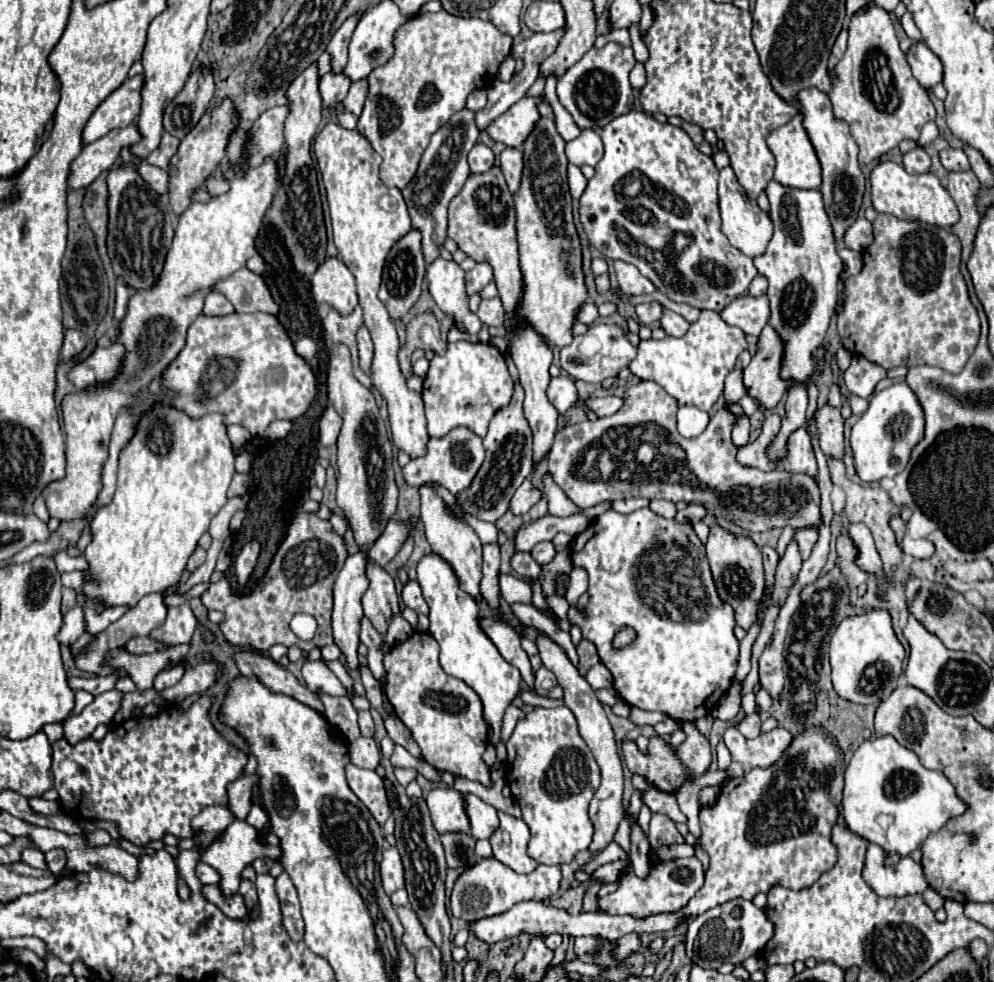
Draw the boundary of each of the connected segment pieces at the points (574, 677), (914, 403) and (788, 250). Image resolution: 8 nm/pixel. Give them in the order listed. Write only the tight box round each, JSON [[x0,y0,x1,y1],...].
[[536,634,624,854],[850,384,924,482],[754,182,842,380]]

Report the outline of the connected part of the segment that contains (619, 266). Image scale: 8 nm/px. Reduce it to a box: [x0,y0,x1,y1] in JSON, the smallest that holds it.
[614,260,654,296]

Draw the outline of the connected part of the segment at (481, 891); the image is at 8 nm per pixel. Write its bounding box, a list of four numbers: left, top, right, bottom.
[452,858,560,922]

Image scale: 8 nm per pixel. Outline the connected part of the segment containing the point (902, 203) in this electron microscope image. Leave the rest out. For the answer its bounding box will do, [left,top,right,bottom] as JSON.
[870,162,958,228]

